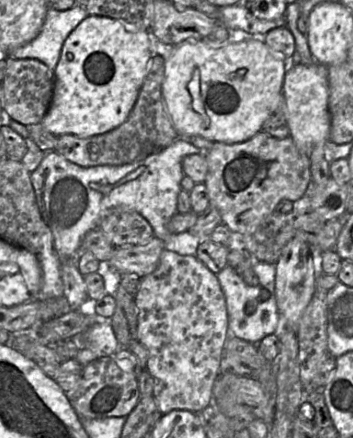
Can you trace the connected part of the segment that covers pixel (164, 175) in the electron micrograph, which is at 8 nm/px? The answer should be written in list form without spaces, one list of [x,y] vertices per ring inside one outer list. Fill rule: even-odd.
[[[178,137],[159,153],[142,161],[124,165],[79,166],[57,152],[44,152],[39,166],[30,173],[31,183],[39,211],[44,222],[42,246],[37,255],[42,285],[34,299],[51,299],[64,296],[61,265],[65,260],[76,260],[85,233],[98,228],[99,222],[116,209],[130,209],[142,215],[151,224],[155,237],[161,239],[165,250],[180,255],[196,256],[202,241],[190,232],[171,233],[168,222],[178,212],[177,201],[184,177],[183,158],[190,154],[204,154]]]

